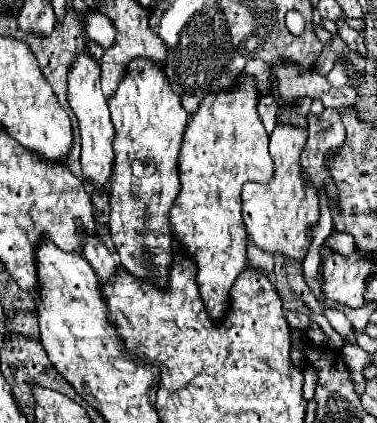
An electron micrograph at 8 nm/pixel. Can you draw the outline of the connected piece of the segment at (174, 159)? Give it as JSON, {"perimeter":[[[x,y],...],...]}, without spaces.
{"perimeter":[[[134,58],[128,64],[128,72],[122,78],[116,94],[108,102],[112,124],[116,130],[114,138],[114,154],[116,164],[112,170],[112,182],[110,182],[110,236],[116,246],[116,252],[120,254],[120,266],[126,268],[128,274],[148,280],[156,284],[158,288],[168,286],[168,272],[172,266],[174,256],[174,238],[170,232],[168,214],[170,208],[180,192],[180,180],[178,180],[178,152],[184,136],[184,128],[188,122],[188,114],[180,104],[180,96],[170,88],[170,82],[166,74],[154,66],[150,60]]]}

